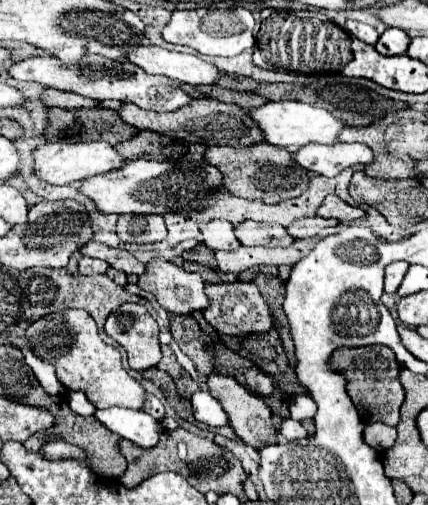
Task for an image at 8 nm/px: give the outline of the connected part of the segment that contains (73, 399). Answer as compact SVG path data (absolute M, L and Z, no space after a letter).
M76 390L76 392L70 392L70 408L76 412L76 414L82 414L82 416L90 416L96 412L96 408L92 406L92 402L86 398L86 394L82 390Z

